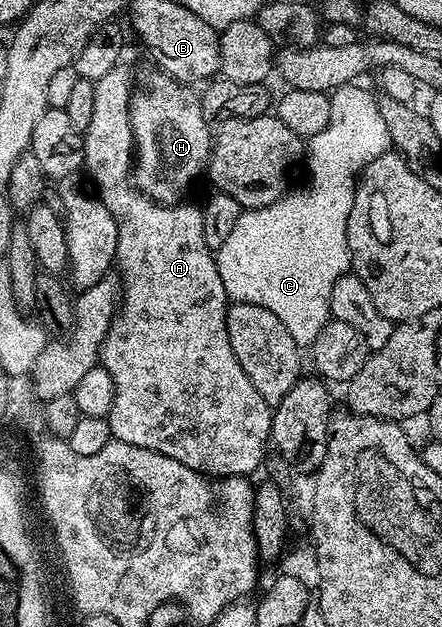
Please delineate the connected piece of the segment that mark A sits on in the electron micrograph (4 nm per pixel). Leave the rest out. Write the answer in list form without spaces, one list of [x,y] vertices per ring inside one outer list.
[[[120,65],[109,69],[100,79],[94,80],[93,89],[93,117],[89,120],[89,129],[83,132],[83,166],[86,174],[91,174],[95,182],[94,190],[98,199],[113,213],[113,221],[117,221],[117,253],[115,254],[115,267],[118,278],[121,280],[121,302],[115,312],[115,318],[111,320],[111,326],[107,328],[107,336],[103,342],[103,348],[99,351],[99,359],[113,377],[113,405],[107,414],[107,424],[111,430],[112,440],[137,445],[141,449],[153,449],[165,457],[173,457],[173,461],[181,461],[181,465],[189,465],[189,469],[199,472],[208,477],[226,477],[229,475],[254,476],[254,471],[263,463],[267,455],[267,447],[271,443],[271,416],[272,404],[257,393],[253,381],[241,369],[241,361],[237,361],[237,353],[233,353],[233,345],[229,345],[229,329],[227,328],[227,308],[229,300],[225,293],[225,285],[221,285],[221,273],[215,264],[215,251],[205,243],[205,231],[202,228],[203,207],[180,201],[174,205],[158,203],[144,195],[133,182],[133,156],[136,154],[135,138],[131,132],[131,71],[126,65]]]

